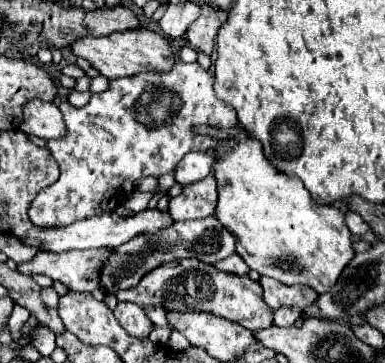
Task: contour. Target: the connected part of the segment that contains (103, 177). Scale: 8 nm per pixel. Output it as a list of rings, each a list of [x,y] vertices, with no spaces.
[[[176,60],[168,72],[142,72],[128,78],[110,80],[108,90],[92,94],[84,108],[74,108],[64,102],[60,104],[60,112],[64,114],[66,134],[64,138],[48,142],[48,150],[60,166],[60,178],[52,186],[44,188],[32,202],[28,214],[34,226],[66,226],[68,222],[76,222],[76,218],[90,218],[92,214],[112,212],[132,196],[132,188],[138,178],[158,178],[166,172],[172,172],[188,152],[212,150],[212,140],[192,134],[192,126],[196,124],[238,128],[236,112],[232,106],[220,102],[214,92],[214,74],[200,68],[198,62],[184,64],[180,60]]]

